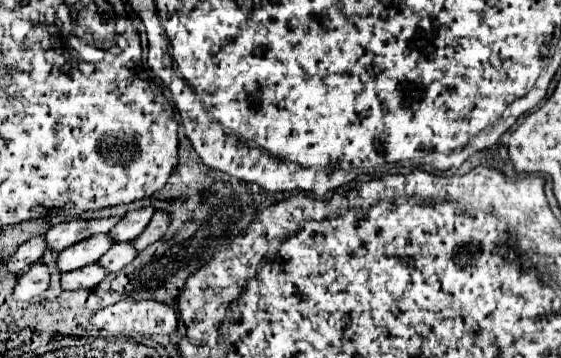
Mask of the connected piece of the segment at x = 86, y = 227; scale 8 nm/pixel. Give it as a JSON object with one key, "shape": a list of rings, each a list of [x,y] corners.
{"shape":[[[109,216],[109,218],[93,218],[93,220],[71,220],[71,222],[61,222],[49,228],[45,234],[47,246],[51,250],[65,250],[93,234],[107,234],[123,216]]]}

